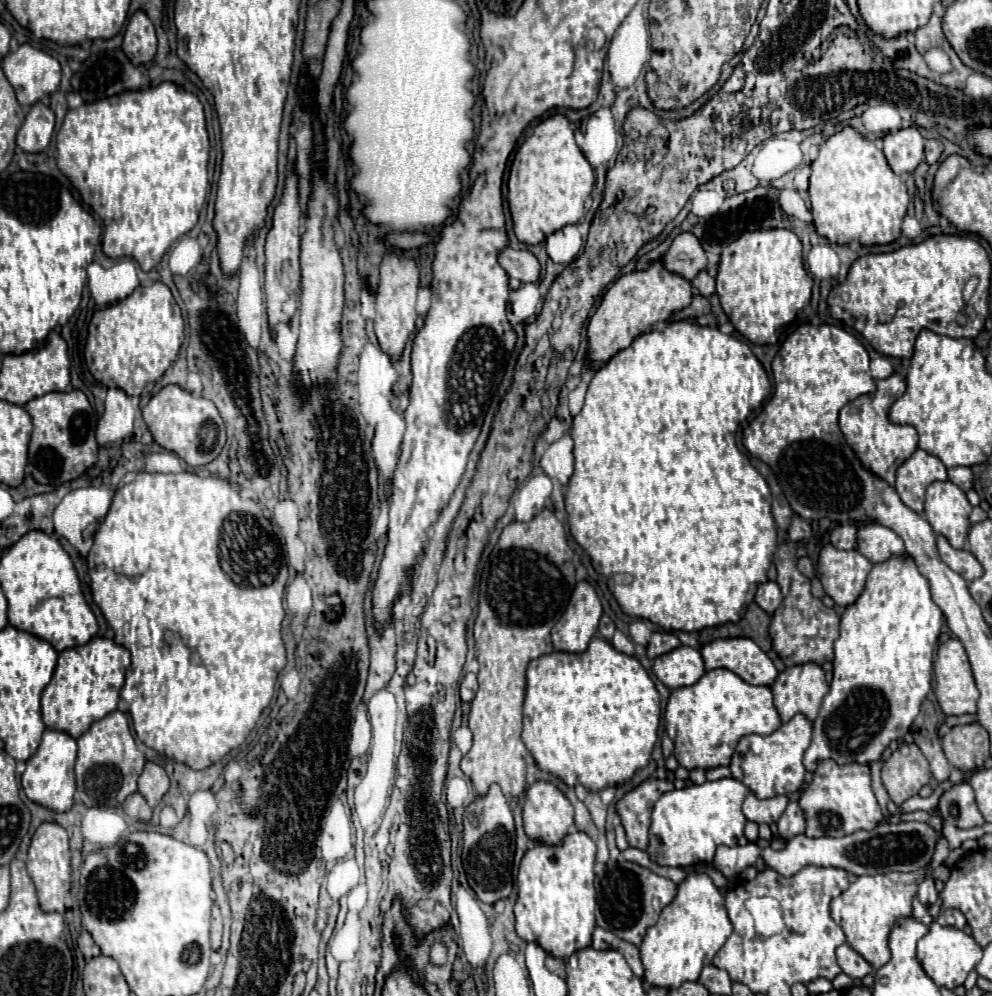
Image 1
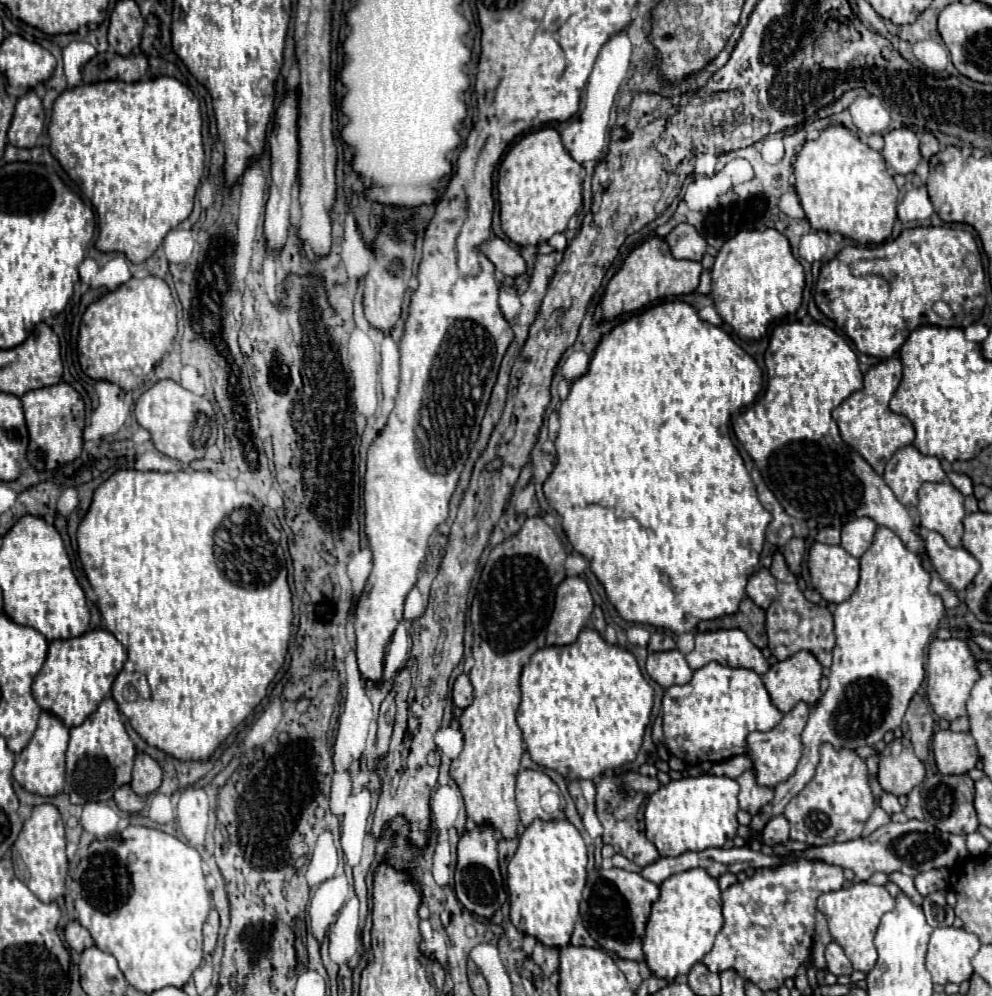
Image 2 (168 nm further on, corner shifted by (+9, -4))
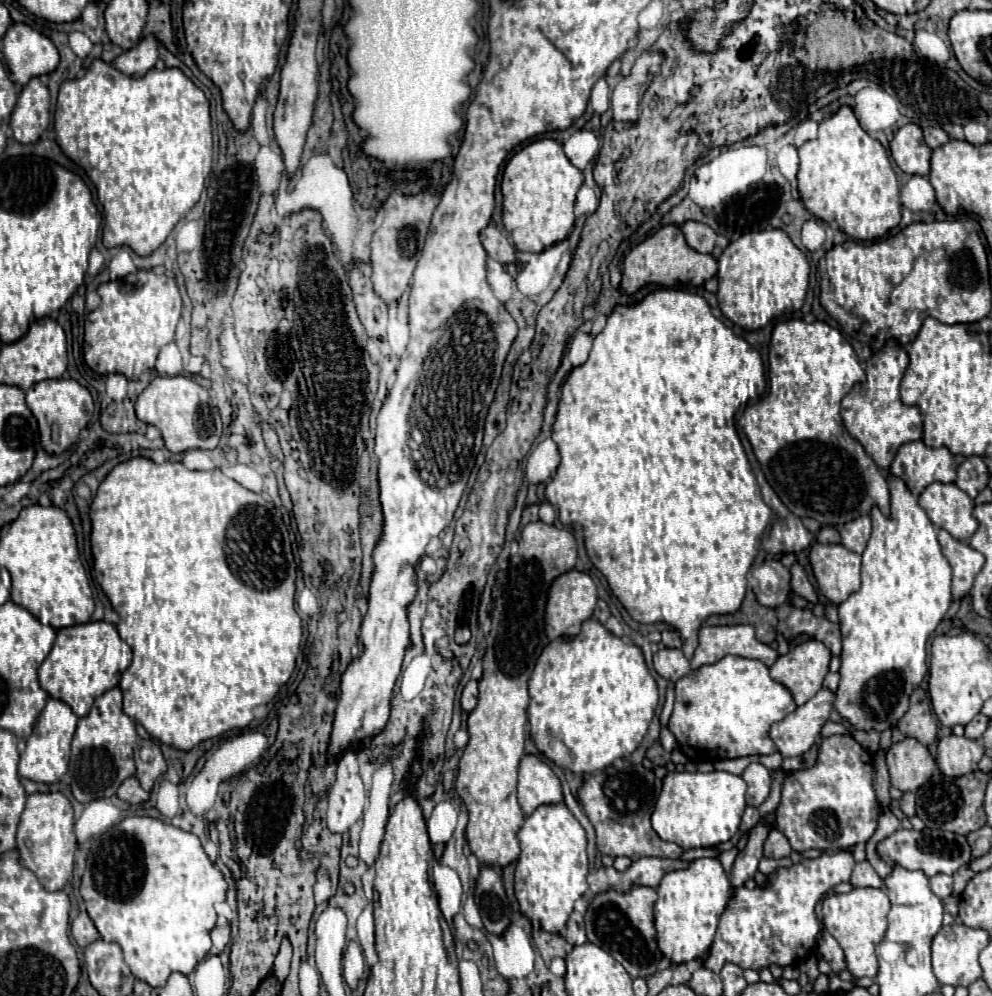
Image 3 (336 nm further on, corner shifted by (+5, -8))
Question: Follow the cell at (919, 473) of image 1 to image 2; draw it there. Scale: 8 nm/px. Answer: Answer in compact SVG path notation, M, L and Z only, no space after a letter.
M905 446L895 452L883 474L887 486L907 508L917 506L917 490L923 482L943 482L945 476L939 460L919 454L915 446Z

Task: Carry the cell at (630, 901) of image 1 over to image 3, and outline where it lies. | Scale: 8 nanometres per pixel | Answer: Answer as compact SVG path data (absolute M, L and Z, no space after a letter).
M645 886L633 888L629 894L619 894L609 890L595 896L585 912L587 940L603 948L617 962L621 962L631 978L651 978L657 970L657 960L661 958L661 950L657 948L657 940L655 940L655 924L653 924L655 900L657 900L657 892Z

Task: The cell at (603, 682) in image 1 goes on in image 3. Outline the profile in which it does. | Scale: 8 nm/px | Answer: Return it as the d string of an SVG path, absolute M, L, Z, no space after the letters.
M593 618L583 622L577 636L567 640L557 638L543 650L529 678L529 696L531 704L527 708L527 718L531 724L531 738L539 752L559 768L567 768L575 774L591 774L603 770L615 758L629 756L641 744L659 702L657 684L647 670L641 648L611 634Z

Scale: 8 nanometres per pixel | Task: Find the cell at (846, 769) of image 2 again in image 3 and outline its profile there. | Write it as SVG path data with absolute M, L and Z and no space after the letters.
M839 734L839 736L829 736L821 742L815 766L787 774L787 778L781 784L781 802L777 806L775 828L785 834L791 848L797 852L805 852L809 848L819 848L823 852L847 850L871 838L879 814L881 814L881 804L873 790L873 758L865 748L861 748L859 742L855 742L851 734Z

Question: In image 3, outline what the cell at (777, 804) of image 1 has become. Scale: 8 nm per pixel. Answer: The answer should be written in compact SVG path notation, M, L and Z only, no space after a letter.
M751 762L743 772L743 780L747 782L747 804L755 808L761 806L769 796L771 772L763 764Z

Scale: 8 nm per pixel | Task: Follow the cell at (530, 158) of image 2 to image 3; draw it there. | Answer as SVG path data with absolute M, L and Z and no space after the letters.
M551 138L527 144L507 162L501 180L503 226L519 252L543 252L569 236L575 222L575 196L581 184L583 172L567 160L561 144Z

